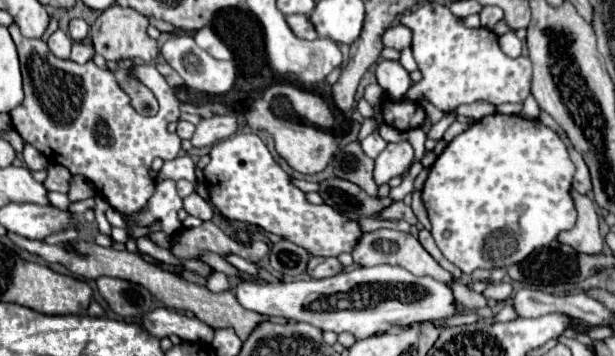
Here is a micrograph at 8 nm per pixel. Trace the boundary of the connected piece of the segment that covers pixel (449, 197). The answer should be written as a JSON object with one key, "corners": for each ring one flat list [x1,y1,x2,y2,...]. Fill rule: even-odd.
{"corners":[[488,115,446,145,424,183,422,201,432,223,436,245,464,273,514,265,576,223,576,207,570,195,572,177,574,165,568,149,552,129,540,125,538,119,526,119,522,115],[444,231,450,231,450,235,444,237]]}

